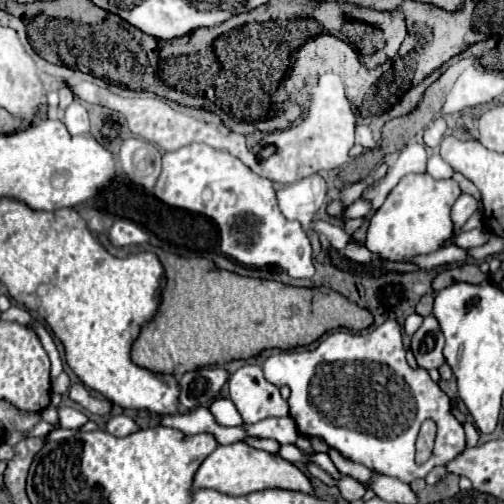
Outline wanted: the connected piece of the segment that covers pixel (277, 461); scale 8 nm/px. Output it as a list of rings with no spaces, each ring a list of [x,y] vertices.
[[[243,441],[239,445],[219,445],[197,469],[193,477],[193,489],[215,489],[227,495],[247,495],[253,491],[263,489],[291,489],[291,491],[303,491],[313,493],[313,487],[303,471],[299,471],[293,463],[285,461],[279,455],[255,449]]]

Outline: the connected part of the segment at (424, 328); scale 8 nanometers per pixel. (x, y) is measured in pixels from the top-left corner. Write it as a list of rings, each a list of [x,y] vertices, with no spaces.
[[[427,315],[423,325],[411,337],[411,351],[415,357],[443,357],[443,333],[435,315]]]

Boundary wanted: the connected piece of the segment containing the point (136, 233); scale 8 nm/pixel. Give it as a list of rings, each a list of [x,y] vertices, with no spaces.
[[[117,219],[109,229],[109,237],[115,245],[139,245],[149,241],[149,233],[129,219]]]

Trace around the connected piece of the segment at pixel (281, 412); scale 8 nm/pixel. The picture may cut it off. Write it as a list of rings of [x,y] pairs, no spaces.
[[[245,365],[231,375],[229,397],[245,423],[267,417],[287,417],[287,401],[275,385],[267,385],[259,365]]]

